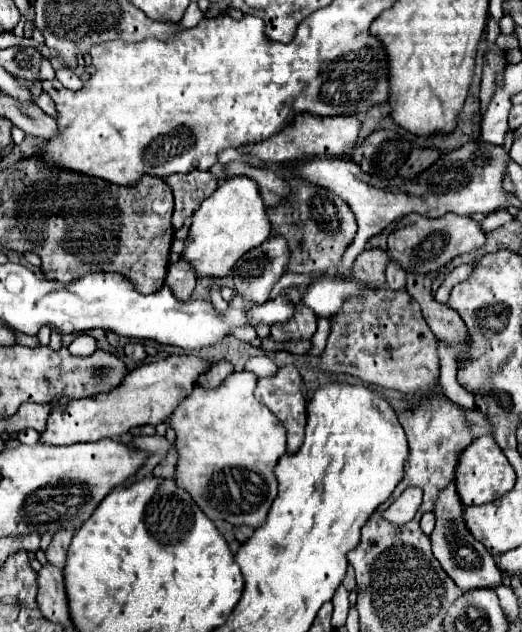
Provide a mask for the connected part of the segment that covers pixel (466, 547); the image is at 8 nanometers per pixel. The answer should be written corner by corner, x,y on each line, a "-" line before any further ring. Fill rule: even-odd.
450,483
446,487
446,491
442,491
442,495
436,501
436,527
430,535
432,541
432,553
438,559
440,567
454,579
454,583
462,589
462,591
470,591
470,589
482,589
482,587
494,587
496,583
502,581
500,569
496,567
494,557
486,551
486,547
476,541
472,537
472,533
466,529
464,521
462,521
462,513
464,513
464,505
460,503
460,497
454,489
454,483

